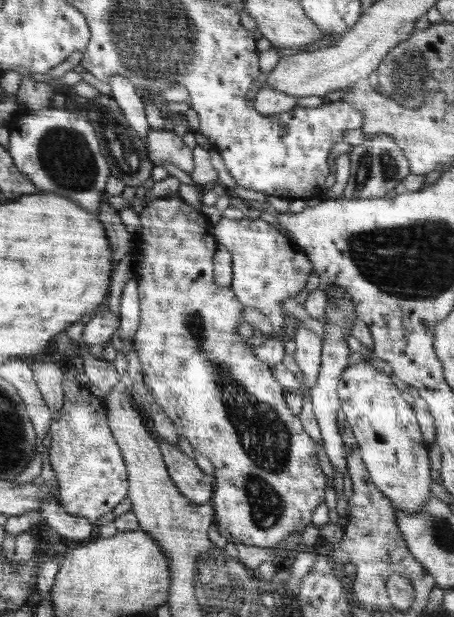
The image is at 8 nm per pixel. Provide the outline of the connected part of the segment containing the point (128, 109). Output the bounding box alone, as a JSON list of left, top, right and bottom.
[109,73,149,149]

